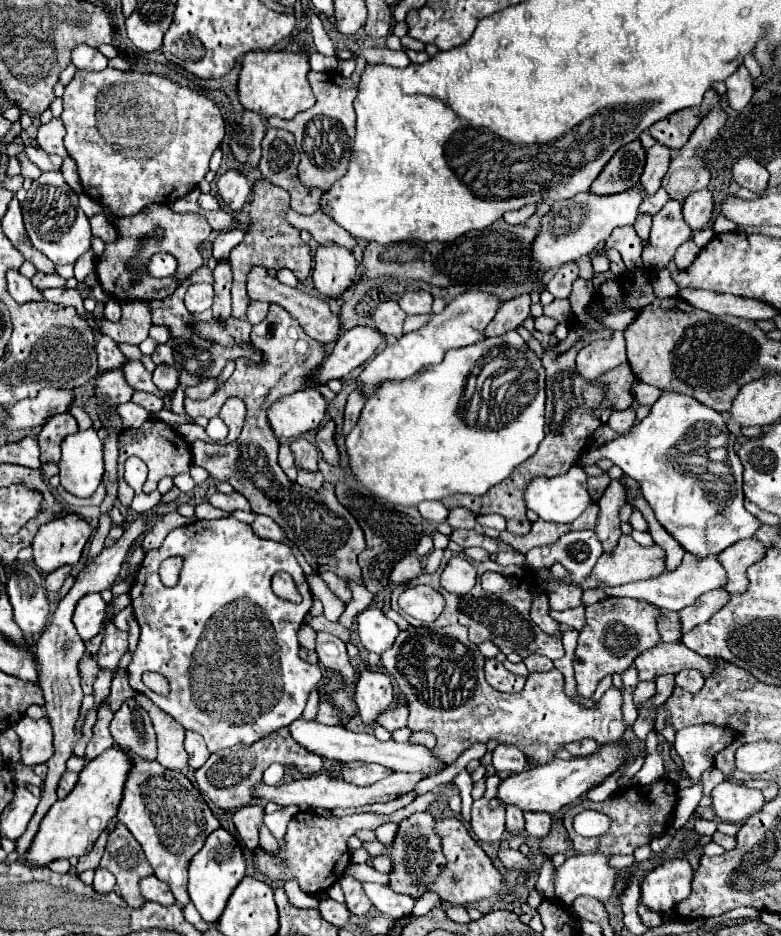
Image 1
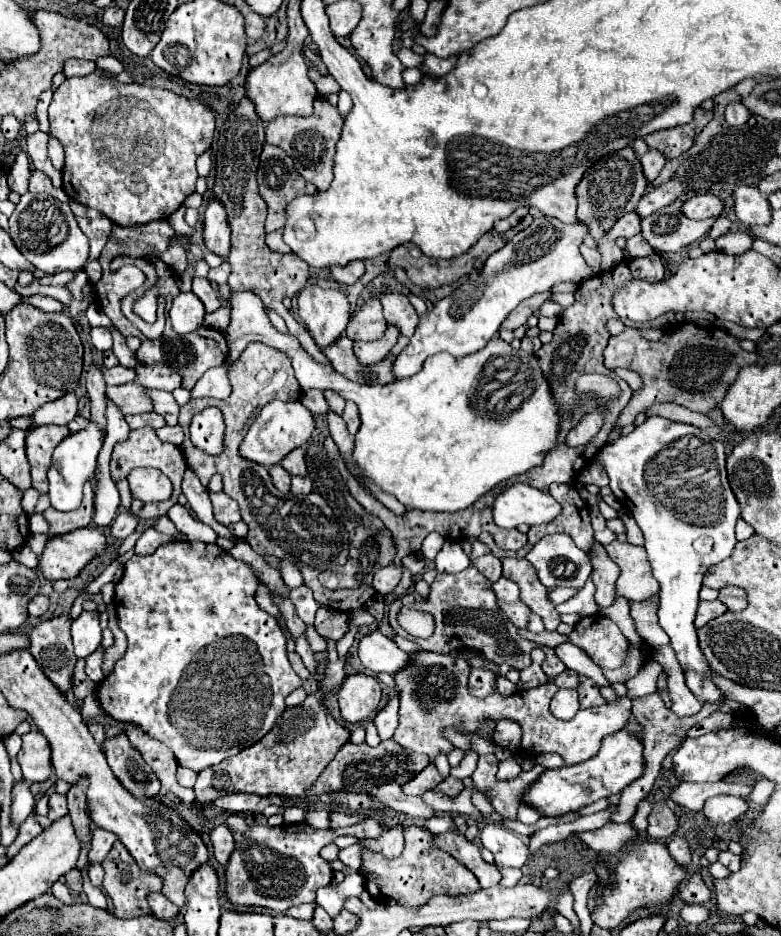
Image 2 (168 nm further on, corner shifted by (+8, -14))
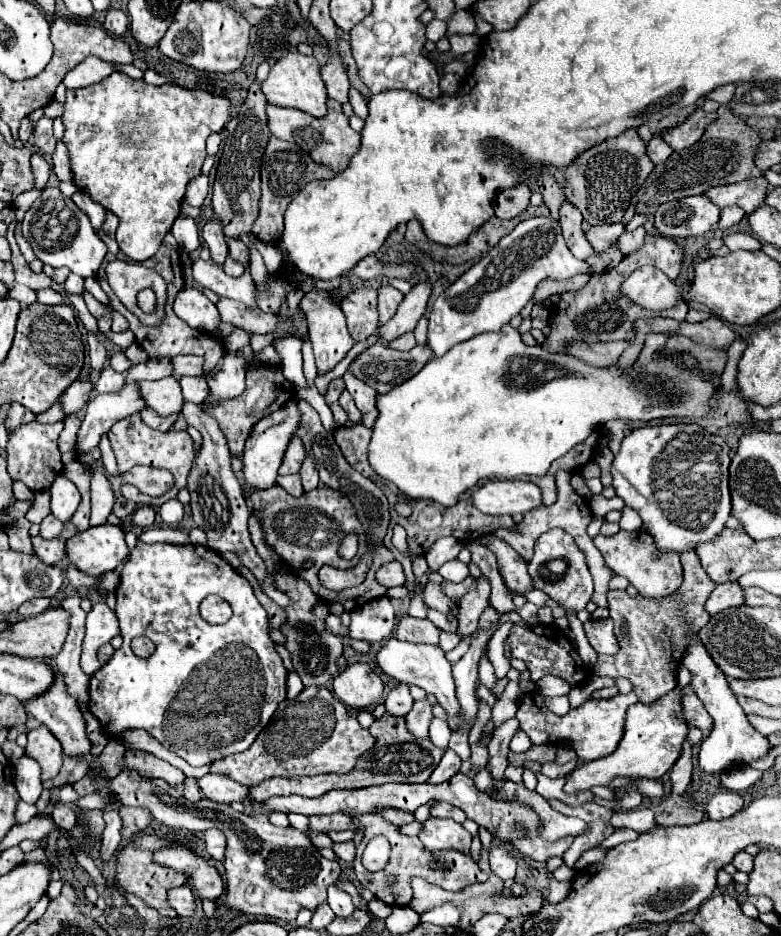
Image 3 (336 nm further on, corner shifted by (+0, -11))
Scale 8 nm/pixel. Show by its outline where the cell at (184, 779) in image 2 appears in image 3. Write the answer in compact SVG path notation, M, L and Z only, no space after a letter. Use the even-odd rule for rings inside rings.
M191 776L185 778L185 782L183 782L183 796L189 802L197 802L201 798L201 790L197 788L197 778L191 778Z

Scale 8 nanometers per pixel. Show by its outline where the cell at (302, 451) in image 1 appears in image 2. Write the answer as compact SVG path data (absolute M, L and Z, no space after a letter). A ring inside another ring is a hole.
M301 447L293 449L289 455L285 455L285 459L281 461L281 467L285 471L289 471L291 475L307 475L307 467L305 467L305 451Z

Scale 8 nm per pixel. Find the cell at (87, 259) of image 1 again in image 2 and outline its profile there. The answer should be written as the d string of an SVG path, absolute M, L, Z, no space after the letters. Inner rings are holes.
M73 199L69 201L69 207L71 207L71 211L73 211L73 215L75 215L75 219L77 219L81 231L89 237L89 243L91 243L89 261L93 261L93 259L99 257L101 249L105 247L113 223L111 223L105 215L101 215L99 211L89 209L89 207L85 207L85 205L73 201Z

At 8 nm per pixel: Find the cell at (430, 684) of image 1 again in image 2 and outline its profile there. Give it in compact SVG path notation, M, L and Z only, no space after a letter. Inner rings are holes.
M433 651L415 653L413 667L405 667L405 671L399 671L395 675L401 709L399 709L399 727L393 739L405 749L429 755L433 761L439 751L449 753L453 749L453 745L443 735L439 735L441 727L467 729L469 733L475 733L483 719L493 719L493 721L513 719L521 723L523 727L521 751L525 755L535 757L535 755L553 751L565 759L565 765L575 765L595 757L601 747L601 739L613 731L623 729L627 725L627 719L631 717L631 699L621 697L601 707L579 709L573 719L561 721L553 717L549 711L549 701L557 693L557 687L553 683L533 687L531 691L515 693L507 699L501 699L501 697L477 699L467 689L469 671L471 667L463 659L453 659L449 655L441 655Z

